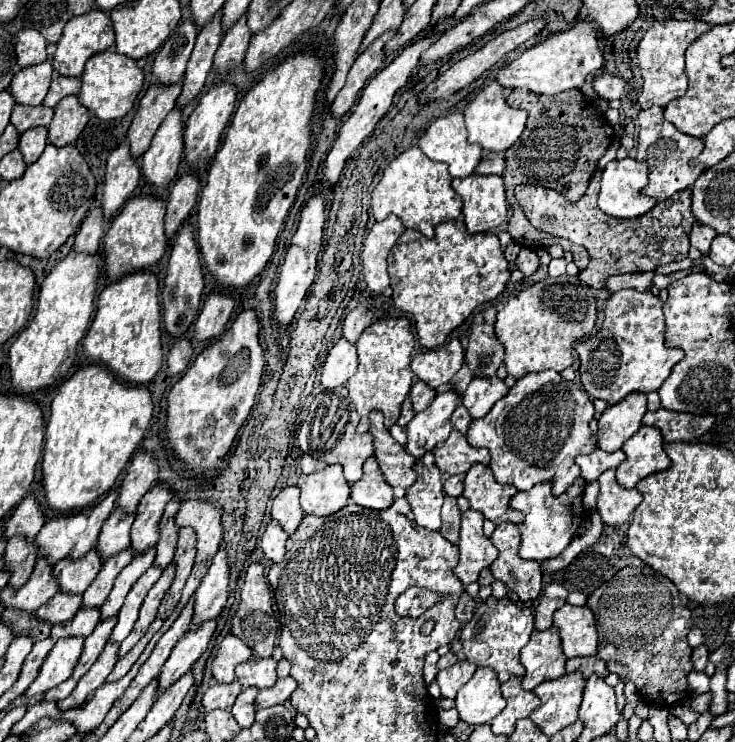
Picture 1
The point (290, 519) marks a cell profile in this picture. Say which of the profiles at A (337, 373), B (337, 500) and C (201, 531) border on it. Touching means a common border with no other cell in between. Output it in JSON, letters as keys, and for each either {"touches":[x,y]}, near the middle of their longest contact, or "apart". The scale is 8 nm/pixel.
{"A":"apart","B":{"touches":[299,500]},"C":"apart"}

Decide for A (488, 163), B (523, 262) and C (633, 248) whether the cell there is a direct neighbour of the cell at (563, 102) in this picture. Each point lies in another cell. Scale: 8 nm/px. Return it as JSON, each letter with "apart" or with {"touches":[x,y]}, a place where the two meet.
{"A":{"touches":[504,164]},"B":{"touches":[528,247]},"C":{"touches":[547,187]}}

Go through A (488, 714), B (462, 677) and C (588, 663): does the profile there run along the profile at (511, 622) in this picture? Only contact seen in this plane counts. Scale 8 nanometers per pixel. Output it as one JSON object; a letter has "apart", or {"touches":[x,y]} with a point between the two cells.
{"A":{"touches":[491,669]},"B":{"touches":[471,663]},"C":"apart"}

